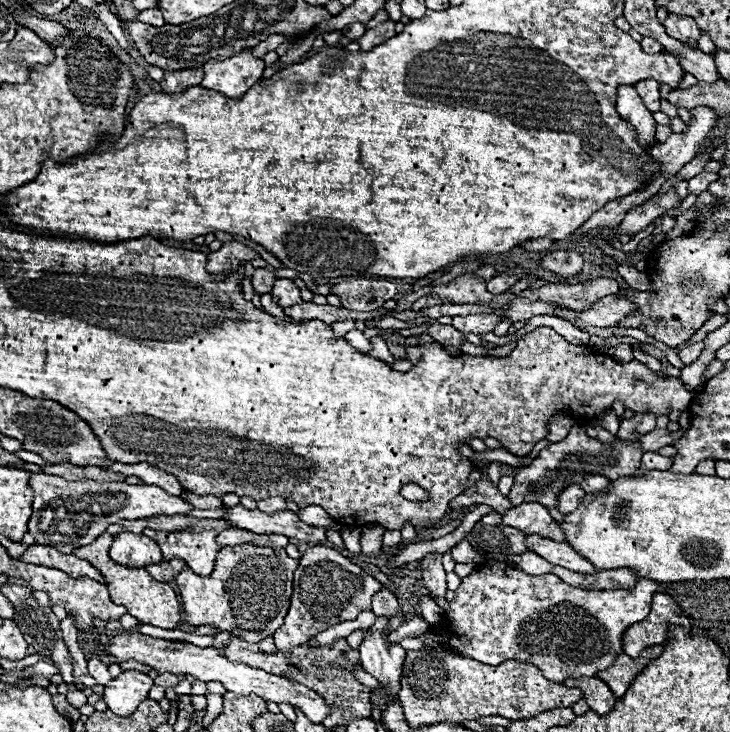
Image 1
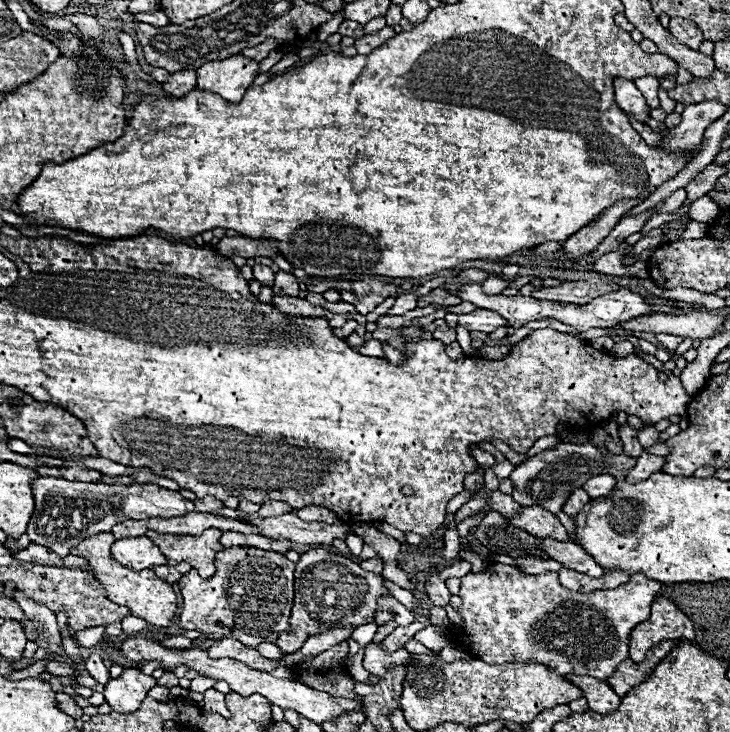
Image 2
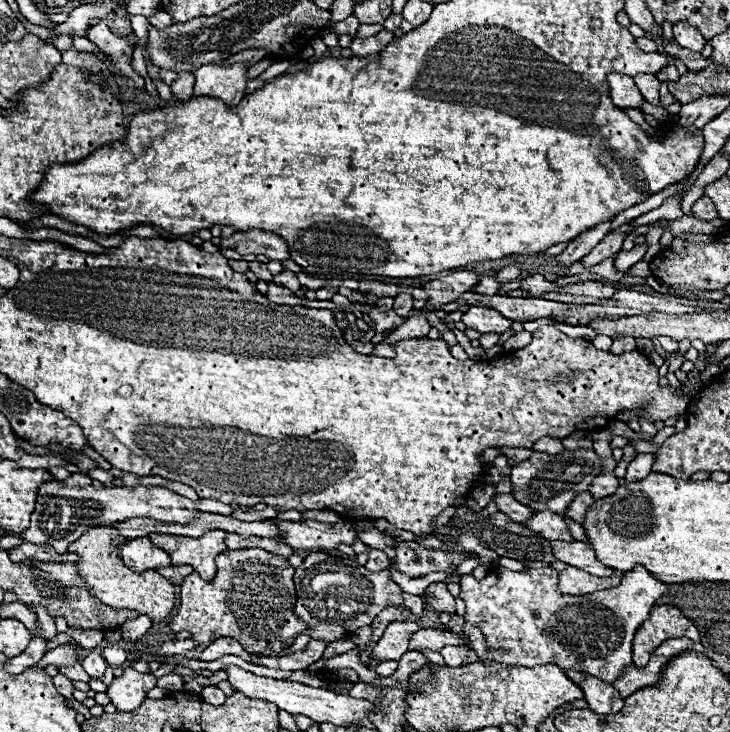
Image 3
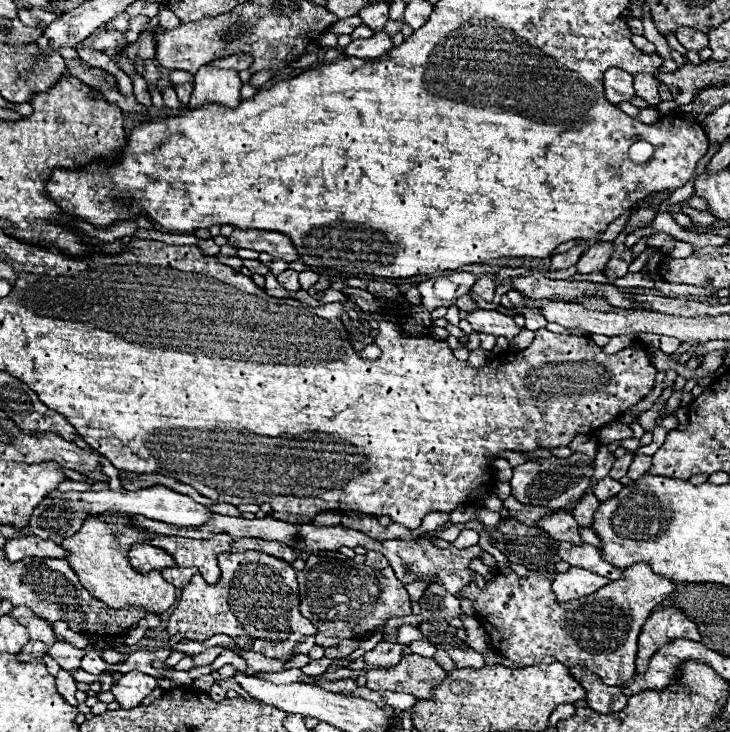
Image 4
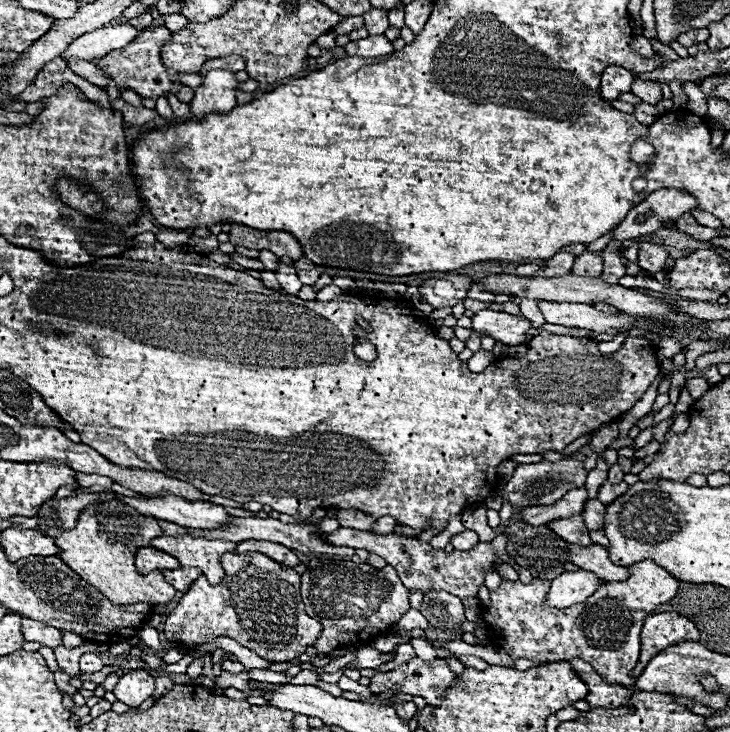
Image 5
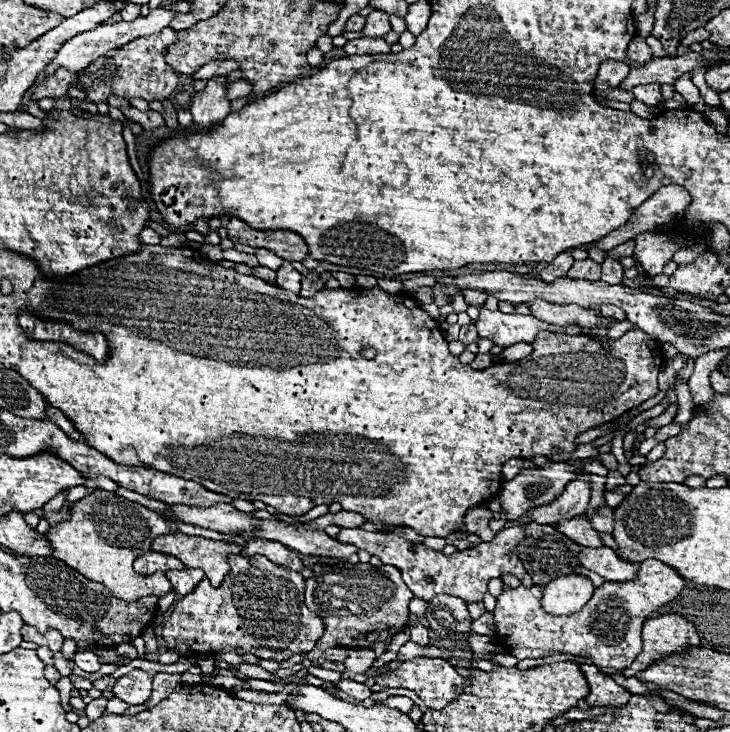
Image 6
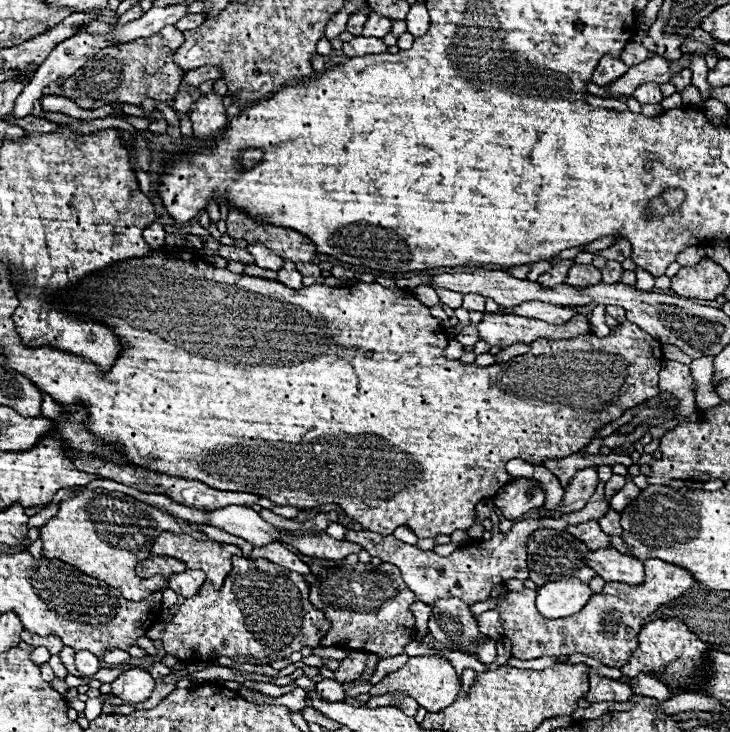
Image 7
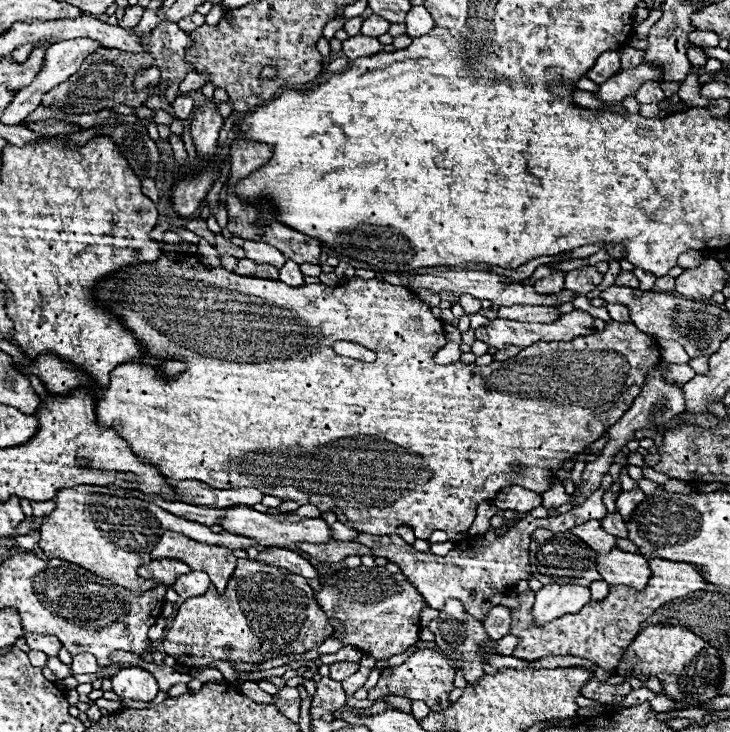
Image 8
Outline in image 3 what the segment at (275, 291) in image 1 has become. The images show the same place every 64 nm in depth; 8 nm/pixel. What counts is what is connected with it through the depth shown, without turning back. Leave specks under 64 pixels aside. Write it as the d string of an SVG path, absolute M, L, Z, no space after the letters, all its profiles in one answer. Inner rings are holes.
M284 270L284 272L276 274L276 276L274 276L274 284L276 284L276 286L282 286L282 288L288 288L288 290L292 290L292 292L298 292L298 290L300 290L300 282L298 282L296 274L290 272L290 270Z

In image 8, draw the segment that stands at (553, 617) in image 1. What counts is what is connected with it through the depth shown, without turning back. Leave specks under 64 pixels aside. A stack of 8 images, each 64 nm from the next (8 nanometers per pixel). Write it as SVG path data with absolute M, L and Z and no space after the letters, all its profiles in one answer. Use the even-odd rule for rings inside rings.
M648 560L650 564L650 584L642 592L634 588L622 588L622 586L610 586L604 600L594 602L590 600L586 608L582 608L574 616L562 616L562 620L552 620L550 624L538 626L532 620L532 604L534 604L534 592L518 594L518 608L510 608L510 634L518 636L518 644L514 650L514 658L532 662L542 656L582 656L592 662L596 662L604 670L618 668L626 648L634 642L640 622L644 622L654 610L658 610L662 604L682 598L698 588L708 588L710 584L702 578L702 574L684 562L670 562L670 560Z

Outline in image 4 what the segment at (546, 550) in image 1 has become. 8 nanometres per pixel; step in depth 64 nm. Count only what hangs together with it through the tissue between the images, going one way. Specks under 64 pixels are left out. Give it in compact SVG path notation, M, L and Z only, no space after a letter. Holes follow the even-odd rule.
M560 542L558 556L564 562L568 562L570 566L590 570L590 572L594 572L598 576L604 576L604 578L610 578L610 580L620 580L622 578L622 570L614 568L608 562L604 562L602 556L600 556L600 550L596 546L590 546L590 544L574 546L570 542Z

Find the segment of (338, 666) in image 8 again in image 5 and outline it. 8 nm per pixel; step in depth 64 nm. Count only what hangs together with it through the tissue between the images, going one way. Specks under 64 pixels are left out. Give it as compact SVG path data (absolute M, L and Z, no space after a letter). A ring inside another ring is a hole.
M360 648L358 652L356 652L356 664L358 664L358 668L362 670L362 668L370 668L370 670L374 670L374 668L378 668L378 666L382 666L382 664L388 664L388 662L392 662L396 656L394 654L384 654L384 652L380 652L380 650L376 650L376 648Z

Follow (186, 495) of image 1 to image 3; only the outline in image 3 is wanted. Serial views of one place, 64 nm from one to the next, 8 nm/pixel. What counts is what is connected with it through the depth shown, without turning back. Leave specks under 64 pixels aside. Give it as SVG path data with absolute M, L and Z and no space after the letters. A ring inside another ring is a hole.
M200 498L198 500L198 510L200 512L226 512L226 514L232 512L232 508L228 504L212 500L212 498Z

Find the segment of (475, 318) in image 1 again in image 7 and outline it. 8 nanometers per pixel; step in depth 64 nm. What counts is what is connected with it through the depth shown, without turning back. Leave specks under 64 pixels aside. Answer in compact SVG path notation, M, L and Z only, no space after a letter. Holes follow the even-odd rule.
M484 312L482 322L478 324L478 332L480 340L486 340L490 346L508 348L512 344L532 344L538 338L554 338L554 340L576 338L580 334L588 334L590 324L582 314L558 326L542 320L530 320L524 316Z

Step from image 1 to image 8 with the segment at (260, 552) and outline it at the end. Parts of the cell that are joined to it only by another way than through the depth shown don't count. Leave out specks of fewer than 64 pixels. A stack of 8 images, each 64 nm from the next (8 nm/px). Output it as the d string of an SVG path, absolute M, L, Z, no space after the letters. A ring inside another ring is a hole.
M240 558L226 592L218 594L208 588L206 594L194 596L178 608L164 636L164 650L184 666L214 666L224 660L260 664L286 654L316 650L332 632L334 628L314 602L306 578L278 566Z

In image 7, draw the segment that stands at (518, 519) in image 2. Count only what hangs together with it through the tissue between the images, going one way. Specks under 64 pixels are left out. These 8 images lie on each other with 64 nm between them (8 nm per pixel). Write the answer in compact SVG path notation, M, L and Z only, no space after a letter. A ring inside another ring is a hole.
M588 520L588 522L582 522L582 524L568 526L566 532L570 532L572 536L578 536L578 540L582 540L590 550L598 550L598 548L608 548L610 546L610 536L600 530L596 520Z

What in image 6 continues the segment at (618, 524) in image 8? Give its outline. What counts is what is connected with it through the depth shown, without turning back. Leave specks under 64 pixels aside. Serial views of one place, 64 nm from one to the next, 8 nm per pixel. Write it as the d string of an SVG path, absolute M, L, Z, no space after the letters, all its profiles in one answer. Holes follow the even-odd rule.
M608 506L598 508L598 512L594 512L594 516L588 516L588 520L590 520L592 528L598 532L612 532L614 530L612 508L608 508Z

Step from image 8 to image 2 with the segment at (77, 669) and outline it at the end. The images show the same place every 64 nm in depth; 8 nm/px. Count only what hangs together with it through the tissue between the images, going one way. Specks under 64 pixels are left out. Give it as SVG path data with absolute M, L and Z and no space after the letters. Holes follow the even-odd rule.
M92 654L88 660L86 660L86 668L90 672L90 676L94 676L100 684L106 684L110 680L108 676L108 668L102 664L102 658L98 654Z

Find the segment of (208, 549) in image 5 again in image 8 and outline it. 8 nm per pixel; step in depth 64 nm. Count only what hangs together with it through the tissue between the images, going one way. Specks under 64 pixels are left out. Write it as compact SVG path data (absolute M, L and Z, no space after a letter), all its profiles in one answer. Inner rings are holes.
M164 532L164 536L150 554L154 560L174 558L188 564L192 570L206 572L218 592L224 592L228 578L236 568L236 560L246 558L244 550L202 544L184 534L174 534L174 532Z

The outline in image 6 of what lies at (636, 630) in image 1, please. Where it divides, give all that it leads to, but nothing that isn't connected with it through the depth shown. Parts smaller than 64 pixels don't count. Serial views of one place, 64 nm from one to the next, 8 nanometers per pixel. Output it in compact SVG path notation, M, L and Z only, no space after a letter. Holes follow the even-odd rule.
M678 614L648 618L642 628L642 652L636 662L624 670L624 676L632 678L658 658L682 652L686 646L700 646L698 632L686 618Z

